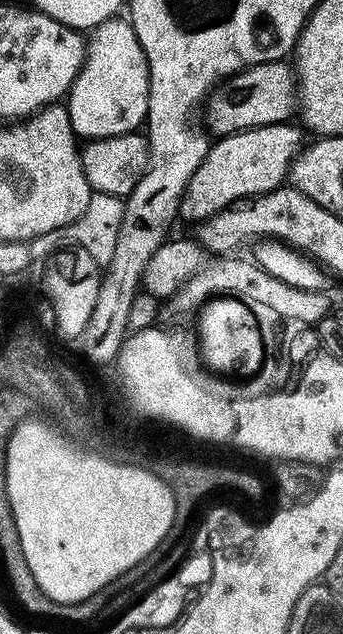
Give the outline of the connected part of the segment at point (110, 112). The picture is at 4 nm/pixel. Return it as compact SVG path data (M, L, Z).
M114 17L92 28L85 66L69 90L67 106L73 132L85 141L132 135L148 120L149 62L128 18Z

